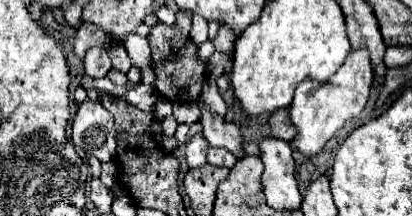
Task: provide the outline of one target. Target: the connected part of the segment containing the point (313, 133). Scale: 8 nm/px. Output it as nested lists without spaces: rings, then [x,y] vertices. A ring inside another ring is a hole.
[[[356,49],[356,51],[350,51],[344,65],[328,81],[312,81],[312,79],[302,81],[296,87],[294,101],[290,105],[290,117],[298,129],[298,135],[292,141],[294,147],[298,151],[302,151],[304,155],[314,155],[314,153],[322,151],[322,147],[328,143],[328,139],[332,139],[332,135],[348,119],[356,117],[364,109],[364,105],[368,103],[368,97],[370,97],[372,79],[374,79],[374,69],[372,69],[366,49]]]

